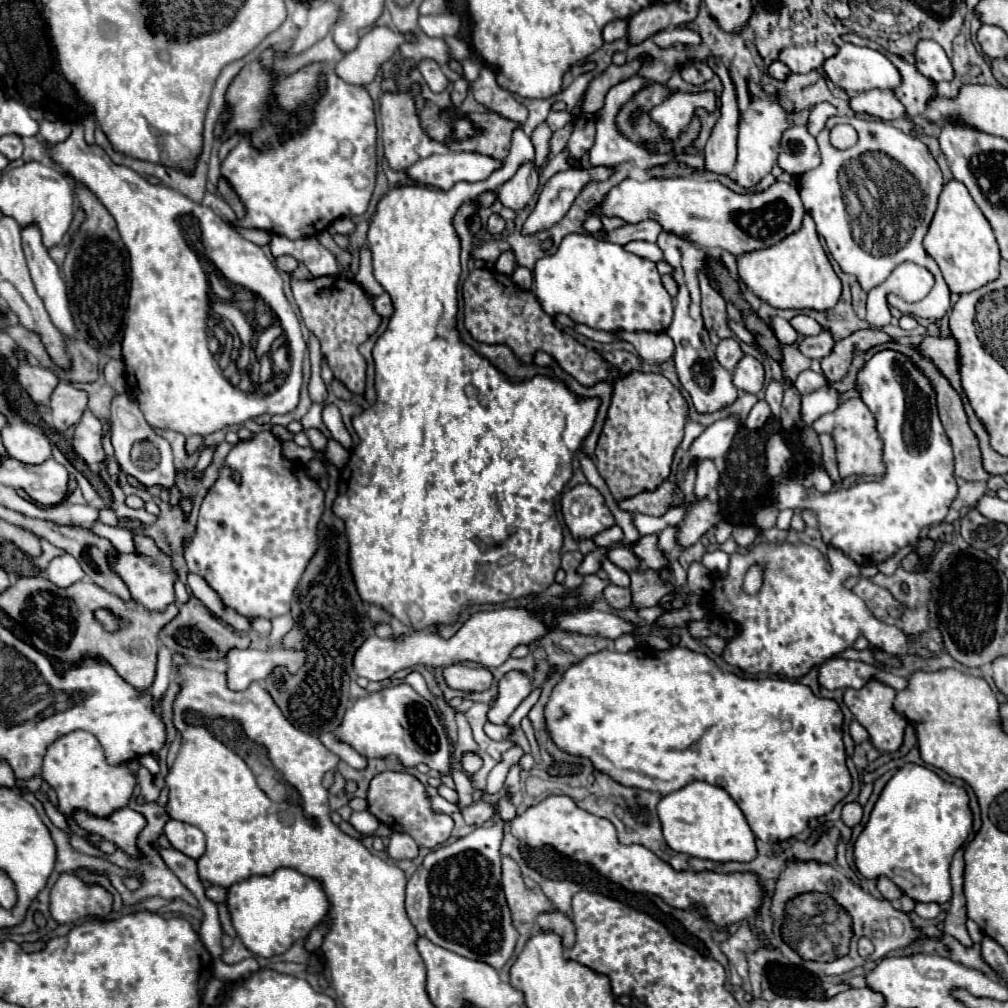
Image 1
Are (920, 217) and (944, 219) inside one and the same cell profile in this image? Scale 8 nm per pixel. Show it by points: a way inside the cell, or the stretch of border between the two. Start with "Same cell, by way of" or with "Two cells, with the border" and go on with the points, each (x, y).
Two cells, with the border (944, 184), (943, 191), (938, 199), (935, 215), (923, 240), (925, 252), (937, 262), (937, 266), (941, 269), (942, 274)

